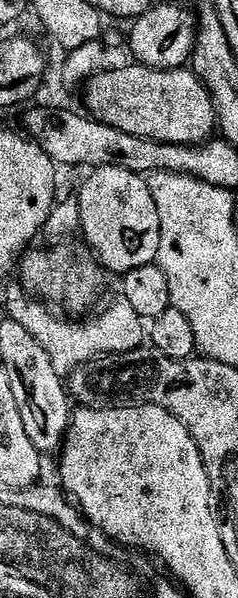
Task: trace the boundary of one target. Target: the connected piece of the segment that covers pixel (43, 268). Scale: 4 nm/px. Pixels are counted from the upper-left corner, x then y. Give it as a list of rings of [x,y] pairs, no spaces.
[[[76,238],[61,239],[64,240],[61,244],[52,244],[49,248],[33,247],[25,251],[20,257],[18,277],[20,276],[20,284],[28,291],[25,293],[29,297],[56,310],[65,308],[68,312],[87,313],[87,308],[95,302],[96,295],[104,284],[106,272],[87,243],[72,239]]]

